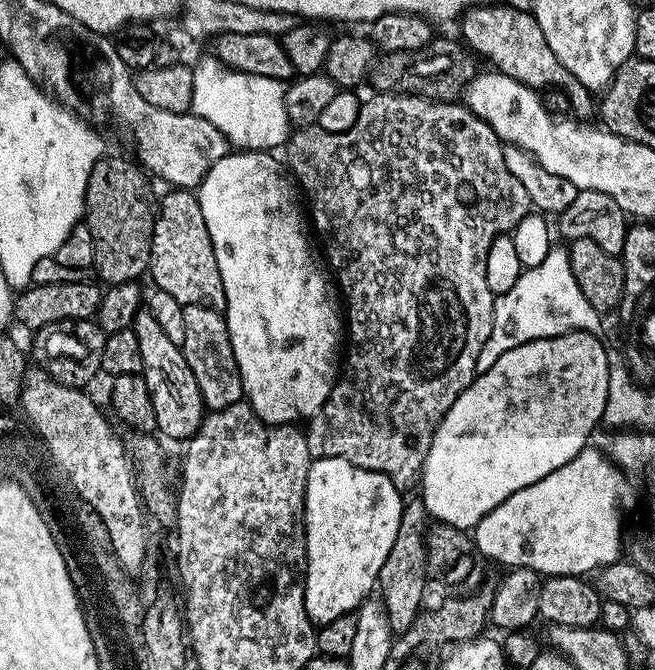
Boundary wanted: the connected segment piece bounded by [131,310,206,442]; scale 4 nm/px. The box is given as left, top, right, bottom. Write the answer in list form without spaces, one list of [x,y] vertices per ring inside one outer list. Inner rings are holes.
[[[142,310],[136,315],[131,327],[134,334],[138,334],[138,346],[142,353],[142,375],[150,390],[150,402],[154,406],[159,435],[169,436],[170,439],[181,442],[191,440],[204,421],[206,409],[202,402],[202,394],[198,390],[198,382],[194,382],[190,366],[186,366],[183,347],[170,342],[170,337],[162,331],[162,326],[158,326],[154,314],[147,310]]]

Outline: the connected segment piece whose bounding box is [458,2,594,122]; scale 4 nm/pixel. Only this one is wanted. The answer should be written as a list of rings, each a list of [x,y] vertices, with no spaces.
[[[506,2],[500,4],[480,4],[467,9],[464,15],[459,17],[460,32],[463,43],[477,57],[485,56],[495,71],[506,74],[518,82],[522,82],[528,88],[548,90],[556,86],[564,88],[564,96],[572,107],[571,115],[577,121],[584,122],[588,115],[594,112],[594,96],[578,78],[571,74],[570,70],[563,66],[562,62],[554,55],[554,50],[546,42],[542,35],[542,26],[532,17],[531,11],[515,8]]]

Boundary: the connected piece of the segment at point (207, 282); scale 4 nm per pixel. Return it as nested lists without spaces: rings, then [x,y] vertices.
[[[187,188],[168,190],[164,197],[159,197],[154,234],[152,235],[152,255],[148,257],[147,271],[152,272],[152,284],[166,290],[166,294],[178,298],[185,304],[205,304],[208,308],[217,310],[224,306],[224,287],[222,274],[218,270],[218,262],[214,258],[214,246],[210,242],[210,230],[206,230],[206,218],[202,218],[200,197],[195,191]]]

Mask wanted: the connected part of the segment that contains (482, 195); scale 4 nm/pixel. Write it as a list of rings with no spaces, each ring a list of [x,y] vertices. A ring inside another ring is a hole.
[[[395,94],[370,96],[369,100],[365,99],[361,103],[358,122],[354,122],[350,130],[342,134],[330,134],[330,130],[313,126],[293,131],[286,141],[287,167],[306,197],[306,208],[310,213],[311,223],[314,228],[316,223],[321,238],[328,243],[327,263],[330,268],[332,263],[331,271],[346,305],[346,359],[326,402],[307,421],[306,435],[308,449],[314,458],[321,456],[346,458],[346,462],[354,466],[386,474],[386,478],[390,478],[390,482],[394,482],[396,488],[407,490],[411,484],[413,487],[417,483],[436,427],[440,425],[450,406],[454,406],[454,402],[471,386],[478,375],[476,370],[478,354],[482,354],[490,338],[494,318],[494,297],[490,286],[486,286],[486,254],[490,254],[490,246],[496,236],[505,230],[516,228],[518,222],[522,222],[522,218],[530,214],[532,203],[522,182],[518,182],[518,178],[514,178],[514,174],[506,170],[505,145],[500,137],[494,134],[494,130],[485,120],[475,116],[463,103],[433,102],[422,96]]]

